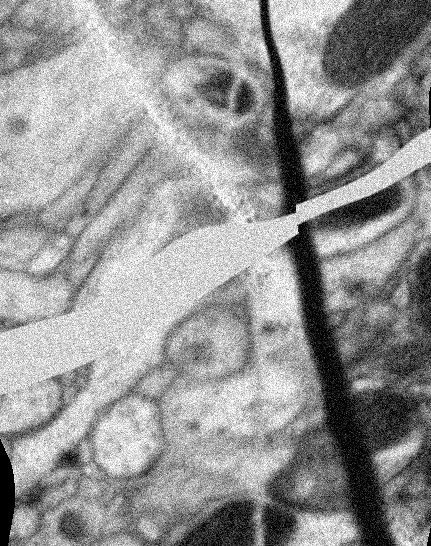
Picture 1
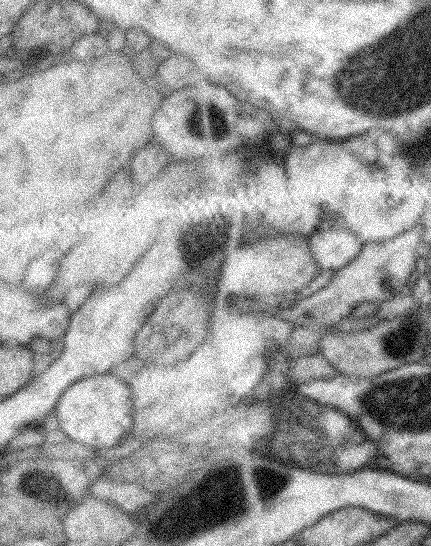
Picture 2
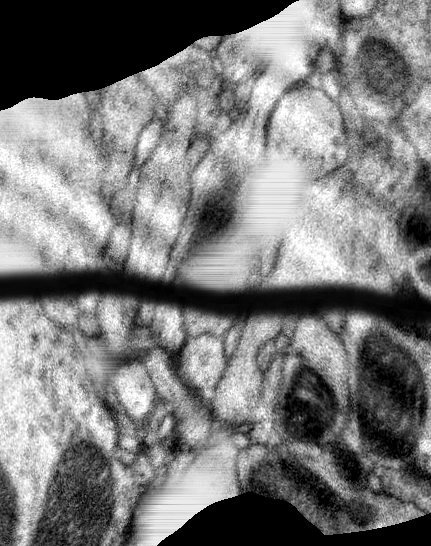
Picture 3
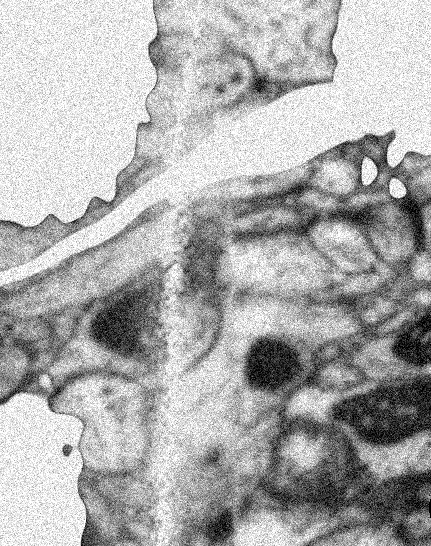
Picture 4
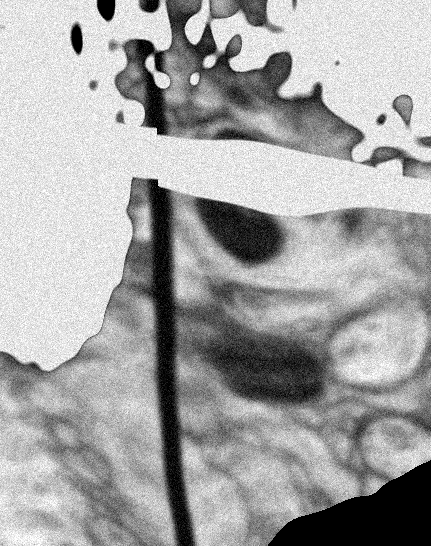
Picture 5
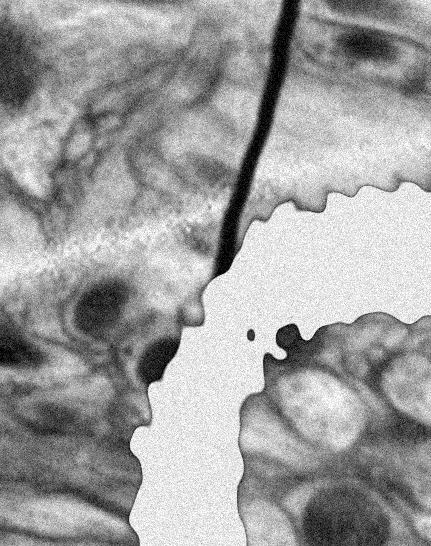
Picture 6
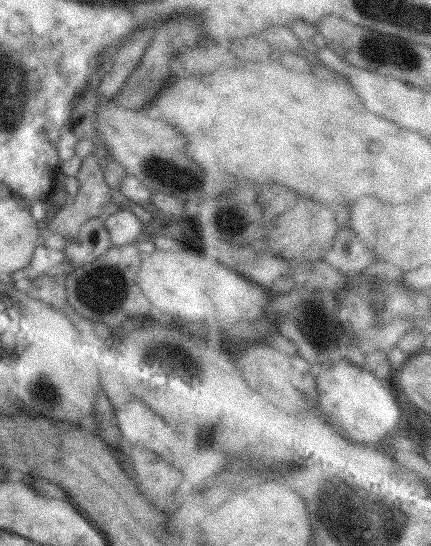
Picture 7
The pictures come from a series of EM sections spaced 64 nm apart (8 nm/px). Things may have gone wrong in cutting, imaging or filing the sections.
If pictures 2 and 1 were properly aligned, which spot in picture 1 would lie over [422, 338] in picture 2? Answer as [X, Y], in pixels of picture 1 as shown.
[389, 344]

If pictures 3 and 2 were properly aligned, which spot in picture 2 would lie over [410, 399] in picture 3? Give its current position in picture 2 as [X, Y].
[409, 419]

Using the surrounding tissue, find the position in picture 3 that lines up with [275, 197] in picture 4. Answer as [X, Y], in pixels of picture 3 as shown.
[143, 320]

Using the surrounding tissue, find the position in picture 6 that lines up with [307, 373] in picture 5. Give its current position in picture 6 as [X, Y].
[295, 353]

